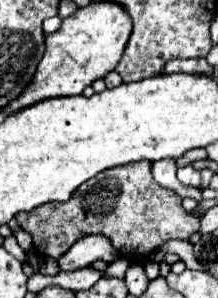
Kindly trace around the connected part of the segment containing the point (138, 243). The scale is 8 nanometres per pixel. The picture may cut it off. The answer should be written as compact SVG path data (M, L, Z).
M148 160L124 164L124 168L108 168L96 180L88 180L68 204L42 204L32 212L20 212L16 220L32 236L36 252L54 260L66 254L74 242L90 234L108 236L114 248L126 258L150 256L166 240L188 240L200 228L200 220L182 208L182 198L174 190L162 188L152 178L150 168L152 162Z

